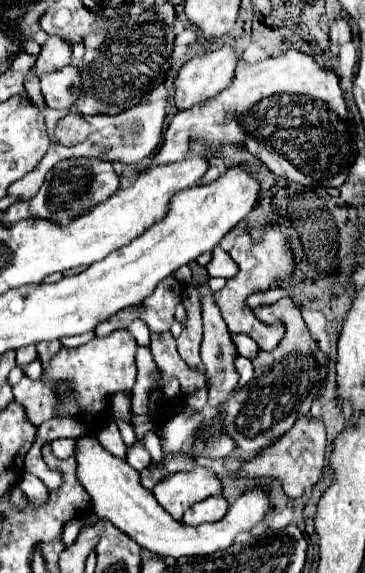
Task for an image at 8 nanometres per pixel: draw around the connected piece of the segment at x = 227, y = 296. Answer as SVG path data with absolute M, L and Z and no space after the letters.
M277 225L265 227L261 241L253 241L249 233L241 231L235 237L235 245L233 245L229 255L237 263L239 271L235 277L227 279L227 285L221 291L215 293L215 303L219 305L225 323L229 323L231 333L247 333L259 345L259 349L271 351L271 347L277 347L277 343L281 341L281 335L285 333L285 329L281 325L267 327L265 323L257 321L251 309L243 309L243 301L253 291L271 289L273 285L277 285L277 279L281 279L285 275L285 271L293 269L293 255L291 255L291 249L287 245L287 235L285 235L283 227L277 227Z

